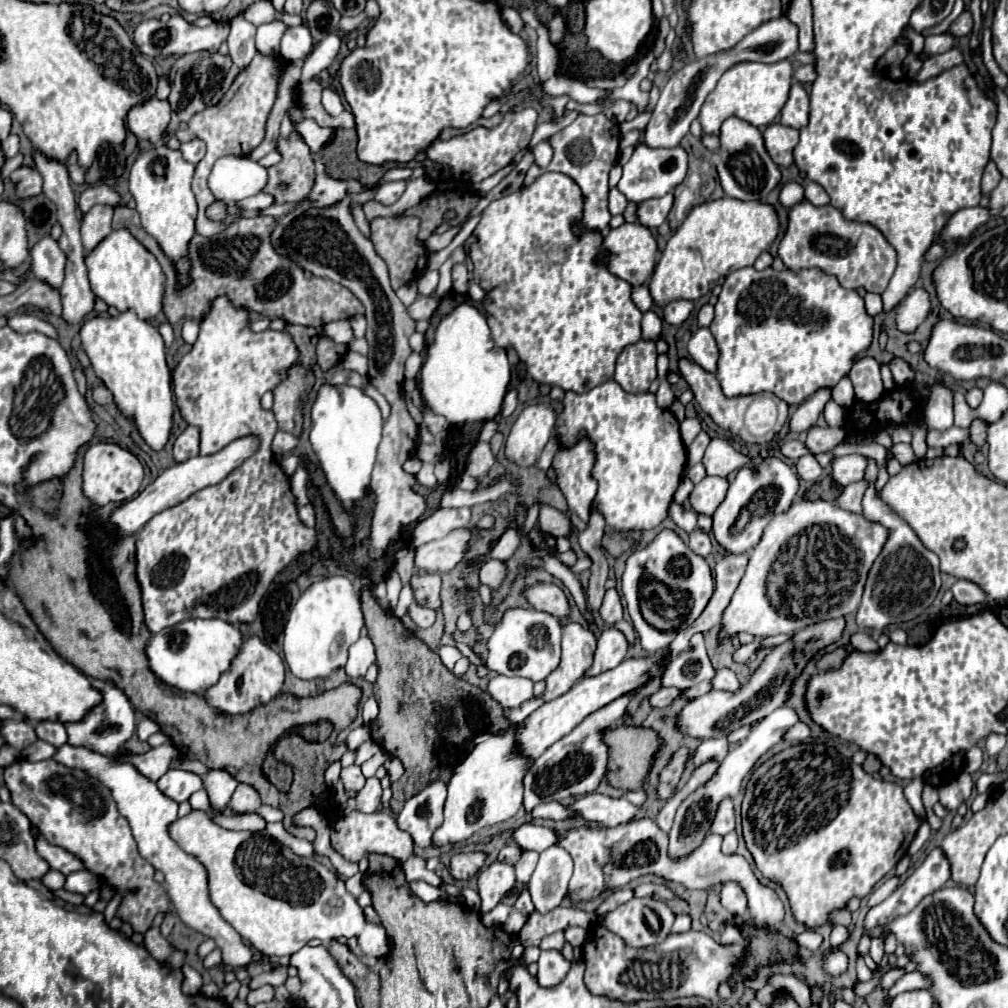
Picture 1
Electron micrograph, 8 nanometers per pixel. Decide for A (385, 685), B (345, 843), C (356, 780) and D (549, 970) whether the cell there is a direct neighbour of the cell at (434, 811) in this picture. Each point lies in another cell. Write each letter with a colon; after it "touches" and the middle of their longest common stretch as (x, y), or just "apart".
A: touches (420, 791)
B: touches (404, 831)
C: apart
D: apart

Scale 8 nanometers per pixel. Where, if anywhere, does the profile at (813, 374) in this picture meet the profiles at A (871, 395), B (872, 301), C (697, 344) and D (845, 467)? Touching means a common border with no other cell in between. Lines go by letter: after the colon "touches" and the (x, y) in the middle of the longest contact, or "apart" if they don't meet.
A: touches (853, 365)
B: touches (866, 309)
C: touches (714, 348)
D: apart

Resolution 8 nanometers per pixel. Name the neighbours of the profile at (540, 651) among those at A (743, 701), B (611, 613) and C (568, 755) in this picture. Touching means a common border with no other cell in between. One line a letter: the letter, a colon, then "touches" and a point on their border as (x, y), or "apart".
A: apart
B: apart
C: apart

